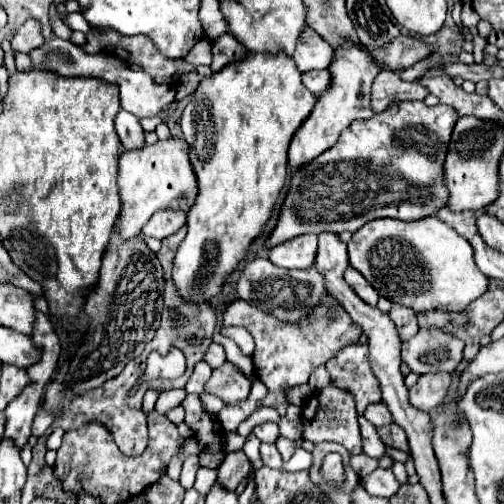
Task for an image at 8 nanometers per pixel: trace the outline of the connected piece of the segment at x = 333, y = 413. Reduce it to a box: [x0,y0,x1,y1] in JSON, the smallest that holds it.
[301,383,361,455]

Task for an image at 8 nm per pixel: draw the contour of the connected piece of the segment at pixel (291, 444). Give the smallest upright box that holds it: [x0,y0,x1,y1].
[277,436,296,461]

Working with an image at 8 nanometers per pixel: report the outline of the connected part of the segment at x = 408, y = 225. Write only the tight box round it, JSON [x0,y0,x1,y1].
[349,217,489,313]

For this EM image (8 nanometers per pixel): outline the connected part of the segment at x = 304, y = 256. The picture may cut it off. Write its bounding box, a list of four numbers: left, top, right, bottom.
[269,233,317,269]

